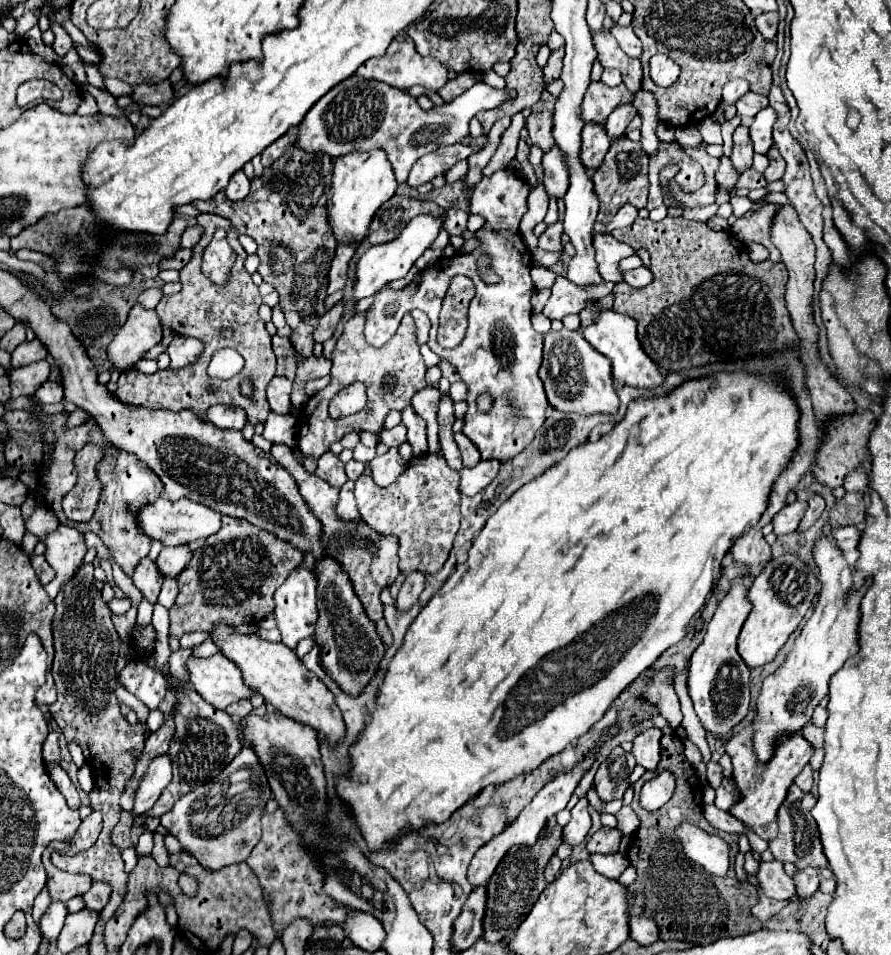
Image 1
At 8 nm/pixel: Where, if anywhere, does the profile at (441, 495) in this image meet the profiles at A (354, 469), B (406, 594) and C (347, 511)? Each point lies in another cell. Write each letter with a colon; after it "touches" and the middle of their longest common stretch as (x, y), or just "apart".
A: touches (360, 475)
B: touches (417, 570)
C: touches (356, 502)

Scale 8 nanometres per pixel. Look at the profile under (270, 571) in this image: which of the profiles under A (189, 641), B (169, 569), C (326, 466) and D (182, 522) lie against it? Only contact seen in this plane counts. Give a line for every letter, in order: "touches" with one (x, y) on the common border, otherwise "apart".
A: touches (193, 631)
B: touches (185, 567)
C: apart
D: touches (218, 530)

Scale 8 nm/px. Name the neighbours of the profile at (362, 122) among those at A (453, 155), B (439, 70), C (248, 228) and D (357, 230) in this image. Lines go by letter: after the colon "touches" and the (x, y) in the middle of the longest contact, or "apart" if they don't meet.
A: touches (427, 153)
B: touches (380, 81)
C: touches (314, 152)
D: touches (374, 148)

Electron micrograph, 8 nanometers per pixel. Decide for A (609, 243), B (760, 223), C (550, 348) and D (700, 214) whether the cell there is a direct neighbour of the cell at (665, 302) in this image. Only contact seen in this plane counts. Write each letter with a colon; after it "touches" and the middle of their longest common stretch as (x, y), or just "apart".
A: touches (623, 242)
B: touches (736, 238)
C: apart
D: touches (692, 221)

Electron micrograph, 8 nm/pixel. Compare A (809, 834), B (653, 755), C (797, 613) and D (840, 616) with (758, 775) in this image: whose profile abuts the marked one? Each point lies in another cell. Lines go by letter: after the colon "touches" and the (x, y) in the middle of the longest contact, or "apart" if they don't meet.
A: touches (778, 810)
B: apart
C: apart
D: touches (774, 750)

